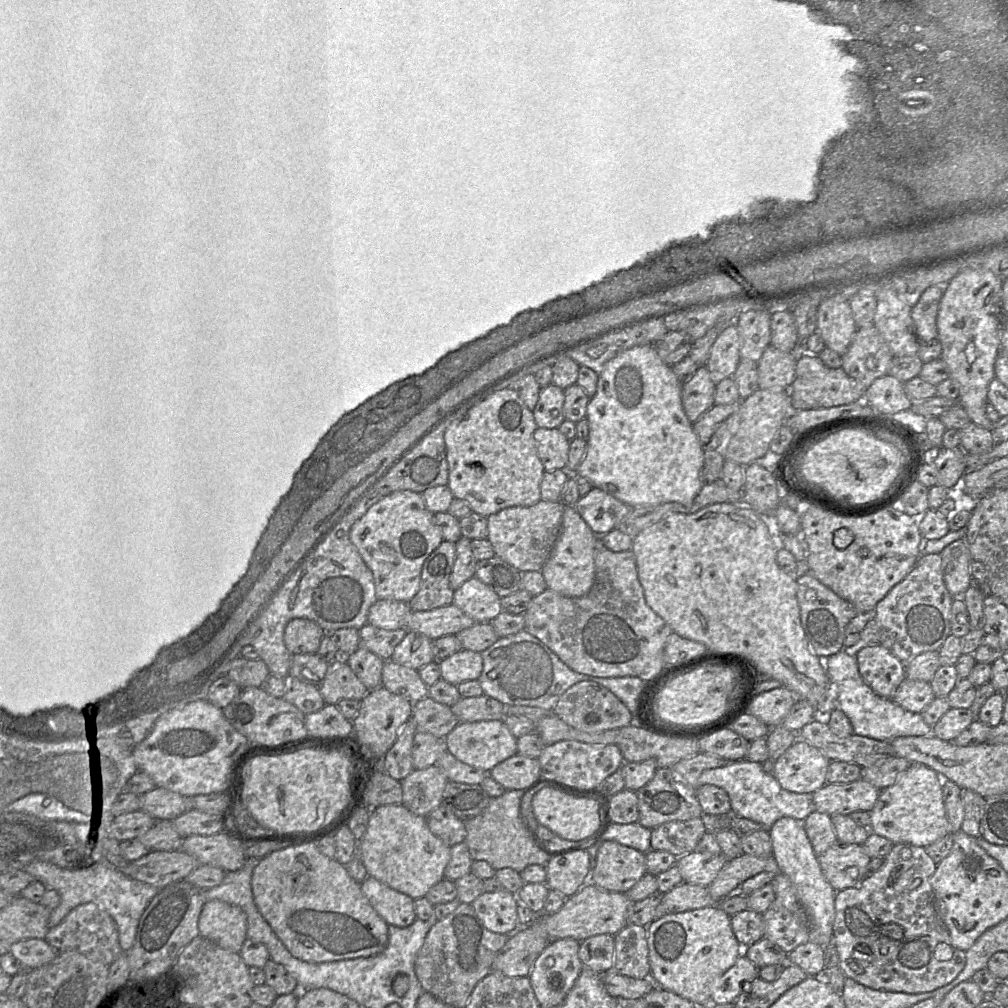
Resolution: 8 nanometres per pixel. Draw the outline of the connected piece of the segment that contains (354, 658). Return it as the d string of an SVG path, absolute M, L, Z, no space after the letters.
M358 649L341 662L344 662L344 665L366 686L368 691L382 686L382 669L385 661L376 654Z

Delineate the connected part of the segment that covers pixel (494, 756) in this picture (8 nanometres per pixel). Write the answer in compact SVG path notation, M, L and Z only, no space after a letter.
M503 720L460 722L444 738L444 747L455 758L472 767L490 772L493 767L518 753L517 738Z

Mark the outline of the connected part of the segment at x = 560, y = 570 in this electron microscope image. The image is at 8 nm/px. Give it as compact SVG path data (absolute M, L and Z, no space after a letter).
M563 506L560 534L540 571L548 589L571 598L583 597L590 591L595 580L595 537L598 536L591 531L573 506Z

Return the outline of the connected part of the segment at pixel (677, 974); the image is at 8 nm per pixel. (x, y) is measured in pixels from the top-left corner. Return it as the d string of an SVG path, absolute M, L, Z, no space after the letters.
M709 906L654 919L648 926L650 980L656 987L671 991L703 1005L711 1005L711 984L743 955L745 946L736 939L731 916L719 906Z

